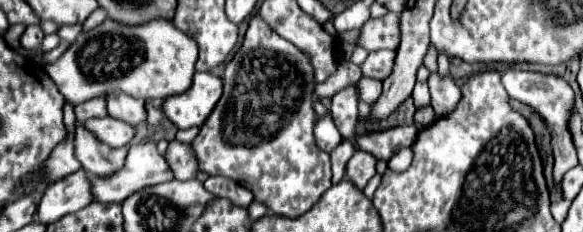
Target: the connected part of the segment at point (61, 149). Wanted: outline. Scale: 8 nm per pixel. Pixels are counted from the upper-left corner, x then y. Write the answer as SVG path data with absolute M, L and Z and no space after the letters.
M69 102L64 103L63 119L67 130L67 137L54 146L50 156L44 160L44 164L34 172L20 178L16 192L22 196L28 194L42 194L50 184L58 182L60 178L68 176L70 172L78 170L80 164L74 155L75 113L74 107Z

